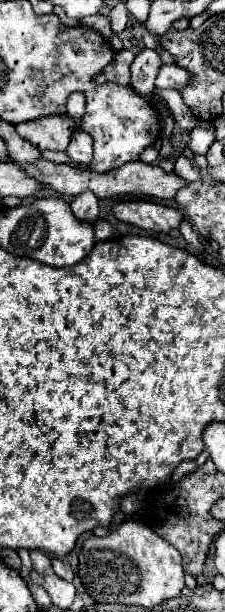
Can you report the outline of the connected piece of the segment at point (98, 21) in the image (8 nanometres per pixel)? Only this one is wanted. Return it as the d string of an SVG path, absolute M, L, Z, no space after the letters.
M89 16L89 18L83 18L81 24L97 30L97 32L99 32L101 36L105 36L107 40L113 36L113 32L111 32L111 22L109 22L107 16Z

